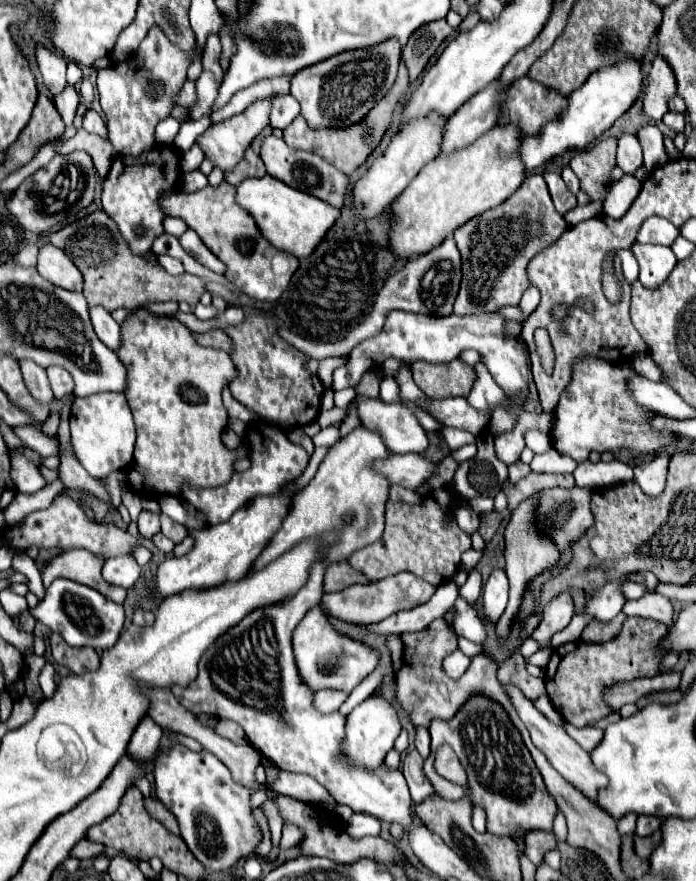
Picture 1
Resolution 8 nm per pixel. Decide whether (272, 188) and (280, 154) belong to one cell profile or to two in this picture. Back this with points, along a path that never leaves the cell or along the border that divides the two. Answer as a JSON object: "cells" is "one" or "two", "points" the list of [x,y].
{"cells":"two","points":[[267,174],[273,176],[273,178],[278,178],[281,182],[291,186],[291,188],[306,192],[325,202]]}

